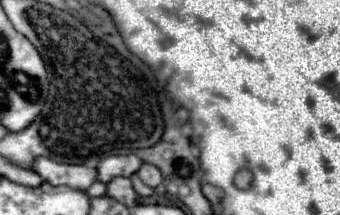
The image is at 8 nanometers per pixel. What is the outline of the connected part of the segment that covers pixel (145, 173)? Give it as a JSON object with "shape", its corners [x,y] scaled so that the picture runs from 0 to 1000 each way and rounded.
{"shape":[[[424,758],[424,767],[406,786],[406,814],[412,814],[412,833],[418,833],[435,870],[465,870],[465,860],[482,842],[471,786],[453,777],[453,767],[441,767],[441,758]]]}

